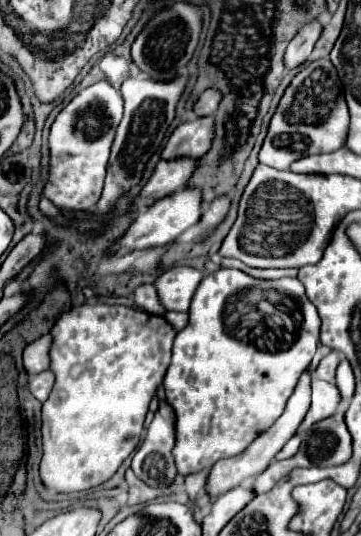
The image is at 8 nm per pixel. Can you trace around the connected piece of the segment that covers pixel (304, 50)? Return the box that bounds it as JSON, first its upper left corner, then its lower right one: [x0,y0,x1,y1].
[284,20,322,70]

